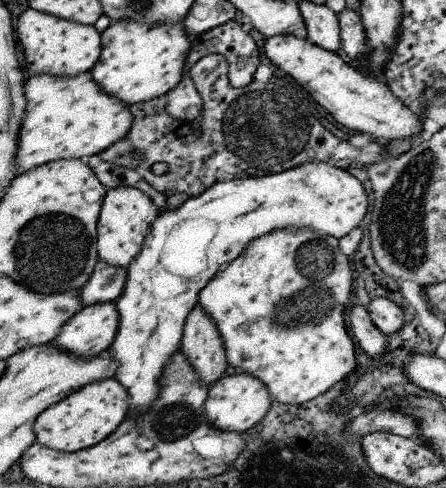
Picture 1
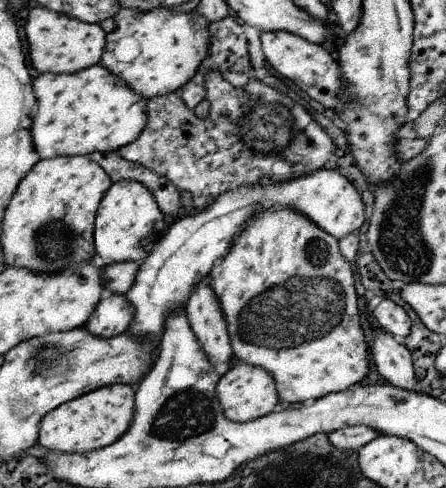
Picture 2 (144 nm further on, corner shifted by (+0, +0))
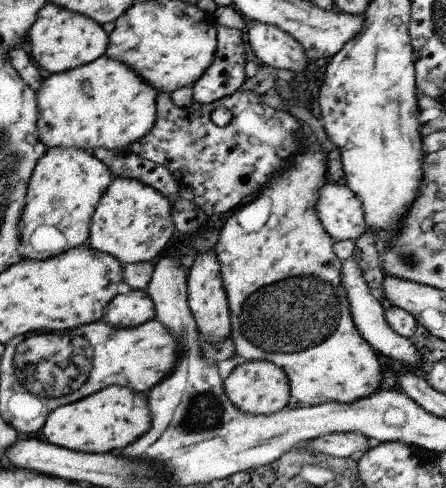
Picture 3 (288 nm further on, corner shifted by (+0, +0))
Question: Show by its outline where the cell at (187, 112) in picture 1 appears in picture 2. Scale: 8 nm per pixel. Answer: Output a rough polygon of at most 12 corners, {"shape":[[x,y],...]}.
{"shape":[[211,22],[209,56],[177,92],[193,110],[207,98],[209,72],[235,88],[249,84],[249,54],[241,24]]}

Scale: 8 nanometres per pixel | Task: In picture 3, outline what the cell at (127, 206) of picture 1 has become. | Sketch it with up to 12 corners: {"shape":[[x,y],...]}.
{"shape":[[113,178],[89,246],[123,266],[153,262],[173,232],[171,200]]}

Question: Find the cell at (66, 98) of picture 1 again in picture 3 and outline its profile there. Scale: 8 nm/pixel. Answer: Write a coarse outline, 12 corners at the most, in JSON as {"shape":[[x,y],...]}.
{"shape":[[105,54],[35,94],[49,150],[123,150],[159,92]]}

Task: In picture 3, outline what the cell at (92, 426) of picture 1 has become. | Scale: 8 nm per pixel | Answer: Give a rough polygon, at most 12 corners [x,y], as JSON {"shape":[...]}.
{"shape":[[109,386],[53,410],[39,436],[121,452],[151,430],[149,394]]}

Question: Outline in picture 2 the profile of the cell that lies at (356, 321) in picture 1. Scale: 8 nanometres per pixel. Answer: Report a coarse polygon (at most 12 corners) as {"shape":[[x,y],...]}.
{"shape":[[371,330],[369,352],[387,384],[419,394],[401,340]]}

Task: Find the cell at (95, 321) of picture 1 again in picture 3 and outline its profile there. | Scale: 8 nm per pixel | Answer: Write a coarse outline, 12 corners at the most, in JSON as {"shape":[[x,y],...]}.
{"shape":[[125,288],[105,308],[105,324],[137,328],[155,318],[145,290]]}

